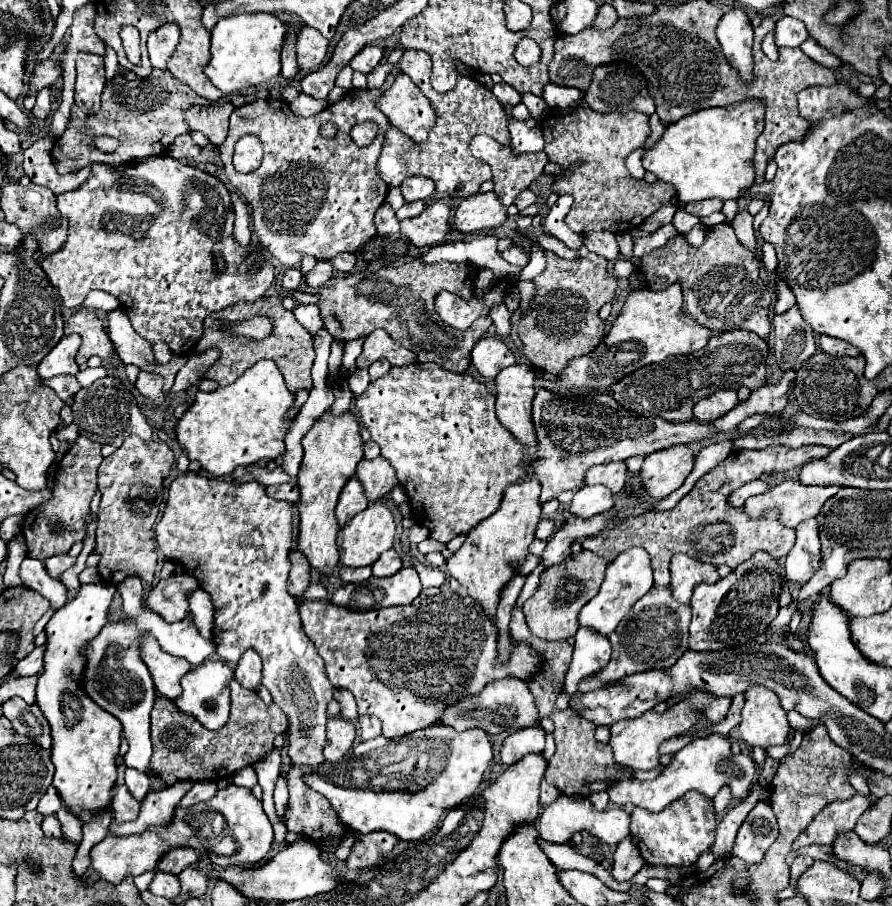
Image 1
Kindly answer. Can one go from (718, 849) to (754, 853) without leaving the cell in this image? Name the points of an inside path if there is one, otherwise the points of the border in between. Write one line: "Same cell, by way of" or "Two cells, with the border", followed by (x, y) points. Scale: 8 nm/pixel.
Two cells, with the border (731, 856), (734, 841), (742, 823), (744, 823), (744, 819), (754, 808), (754, 805), (759, 802)

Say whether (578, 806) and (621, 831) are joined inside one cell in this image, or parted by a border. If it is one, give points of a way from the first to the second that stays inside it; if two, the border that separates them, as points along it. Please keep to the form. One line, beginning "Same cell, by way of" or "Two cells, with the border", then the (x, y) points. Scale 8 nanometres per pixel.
Same cell, by way of (598, 821)

